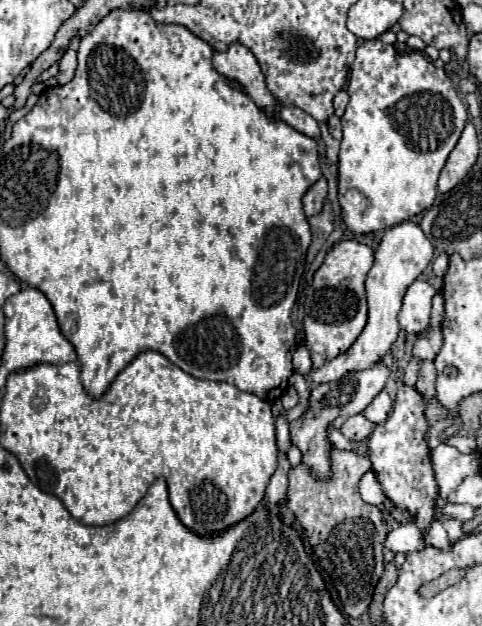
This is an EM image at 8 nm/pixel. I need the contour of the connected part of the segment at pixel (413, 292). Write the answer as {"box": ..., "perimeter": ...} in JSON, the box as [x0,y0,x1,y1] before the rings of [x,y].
{"box":[398,279,436,335],"perimeter":[[[416,279],[408,287],[402,309],[398,313],[398,323],[402,331],[414,333],[414,335],[420,335],[422,331],[426,331],[430,323],[430,309],[432,309],[434,293],[436,289],[422,279]]]}

